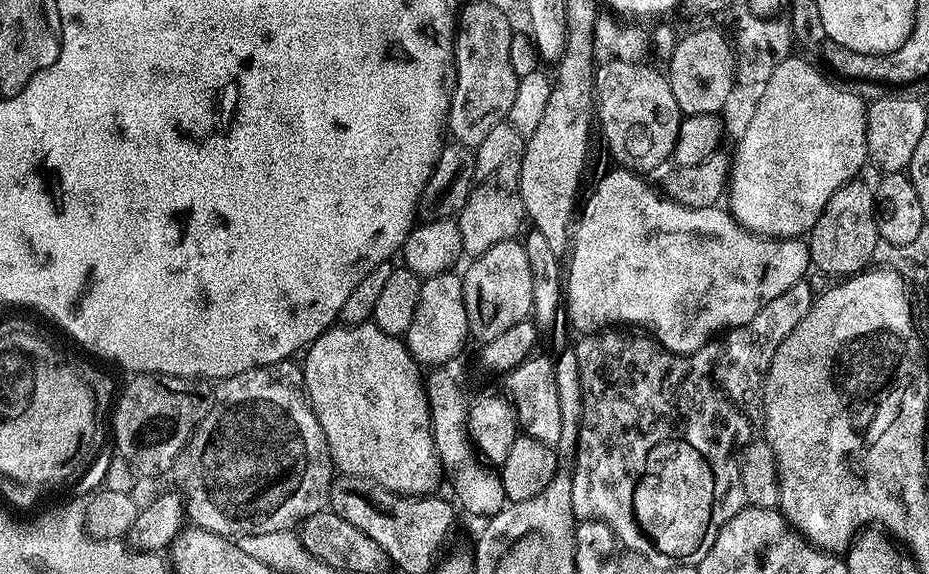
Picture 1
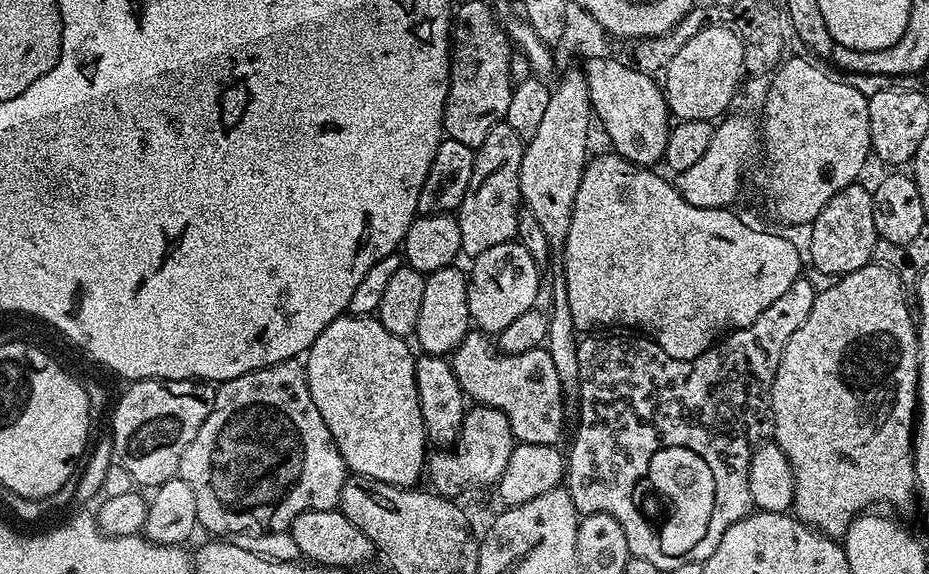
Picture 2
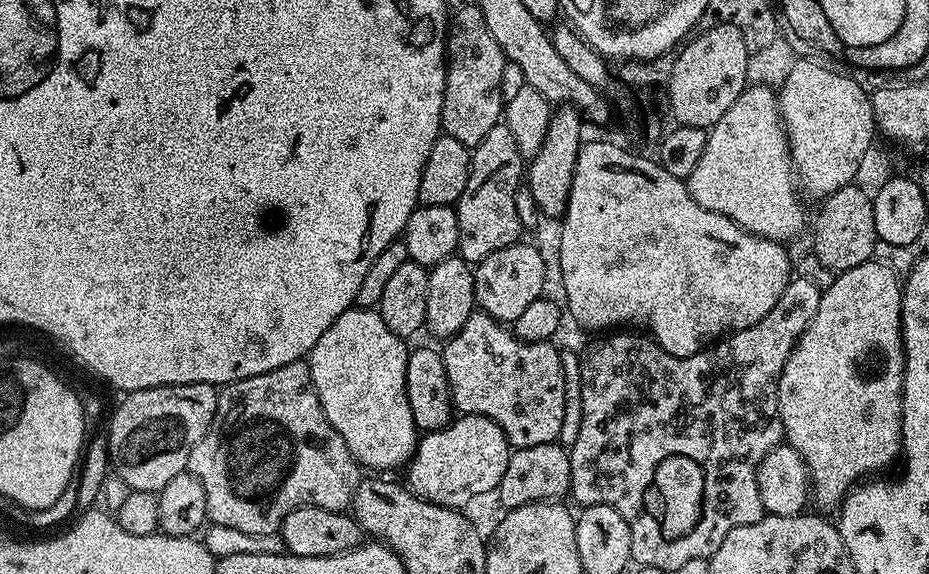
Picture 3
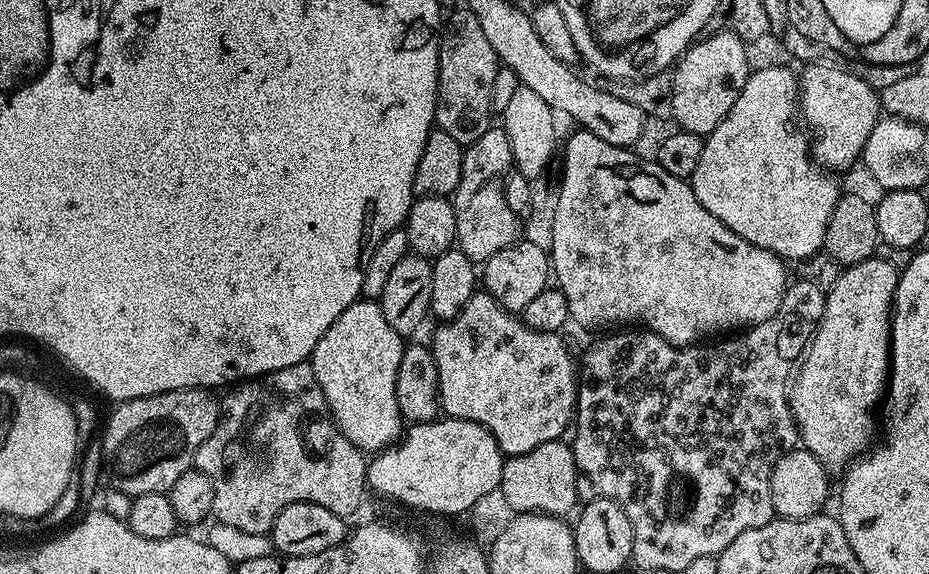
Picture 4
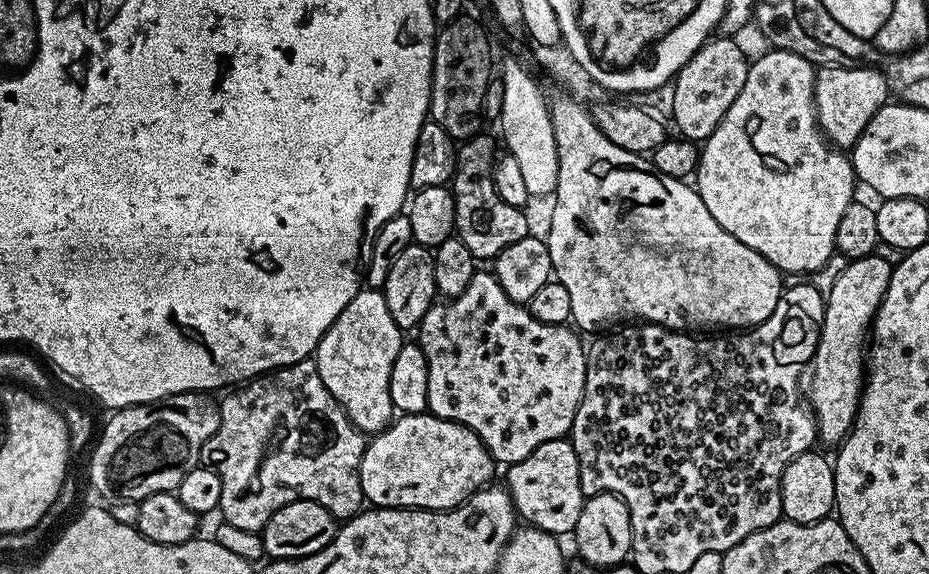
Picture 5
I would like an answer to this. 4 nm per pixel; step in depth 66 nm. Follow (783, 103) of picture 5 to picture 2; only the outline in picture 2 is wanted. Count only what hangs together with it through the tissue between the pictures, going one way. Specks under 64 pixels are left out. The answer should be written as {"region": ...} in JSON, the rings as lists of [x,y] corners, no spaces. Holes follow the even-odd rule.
{"region":[[[725,115],[715,125],[706,154],[702,154],[702,158],[694,166],[690,166],[690,170],[675,177],[676,188],[682,194],[682,198],[690,202],[690,206],[728,208],[740,192],[740,175],[744,172],[744,159],[752,148],[752,139],[757,139],[758,132],[746,117],[732,115]]]}

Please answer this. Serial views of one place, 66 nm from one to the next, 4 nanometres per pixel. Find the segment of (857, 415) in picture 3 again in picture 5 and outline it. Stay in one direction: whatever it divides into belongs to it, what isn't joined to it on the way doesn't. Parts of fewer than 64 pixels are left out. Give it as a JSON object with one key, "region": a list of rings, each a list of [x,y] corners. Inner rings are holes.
{"region":[[[873,254],[863,256],[860,260],[845,263],[845,268],[836,276],[832,289],[827,289],[824,305],[824,319],[820,321],[820,341],[816,347],[816,355],[812,357],[810,372],[812,381],[806,384],[806,400],[816,417],[816,430],[821,441],[839,445],[852,429],[856,411],[860,405],[860,393],[864,391],[866,379],[866,341],[870,336],[872,321],[876,319],[876,311],[886,294],[886,286],[890,286],[890,274],[894,264],[890,259]]]}

